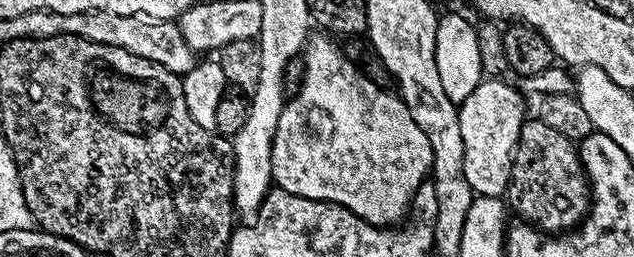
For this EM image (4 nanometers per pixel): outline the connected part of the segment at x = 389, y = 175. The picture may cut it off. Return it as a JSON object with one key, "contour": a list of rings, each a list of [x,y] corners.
{"contour":[[[318,33],[318,36],[311,38],[305,44],[304,54],[301,56],[302,63],[302,84],[298,87],[294,99],[287,98],[282,104],[282,112],[276,121],[274,140],[270,142],[270,177],[280,189],[288,193],[296,193],[300,197],[309,199],[323,199],[326,203],[335,203],[352,213],[363,223],[375,225],[394,225],[403,218],[404,212],[410,206],[410,198],[414,196],[414,190],[422,183],[422,180],[431,174],[434,162],[432,161],[432,145],[428,145],[428,137],[424,137],[424,129],[412,121],[412,113],[408,113],[405,103],[397,94],[389,95],[381,91],[372,80],[366,75],[361,75],[332,44],[325,34]]]}

